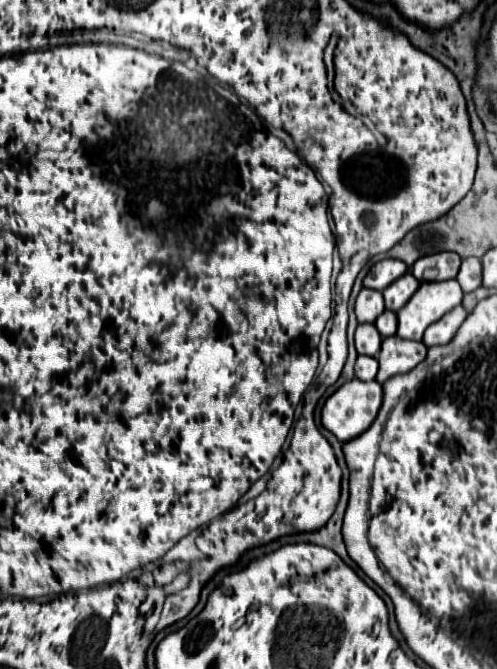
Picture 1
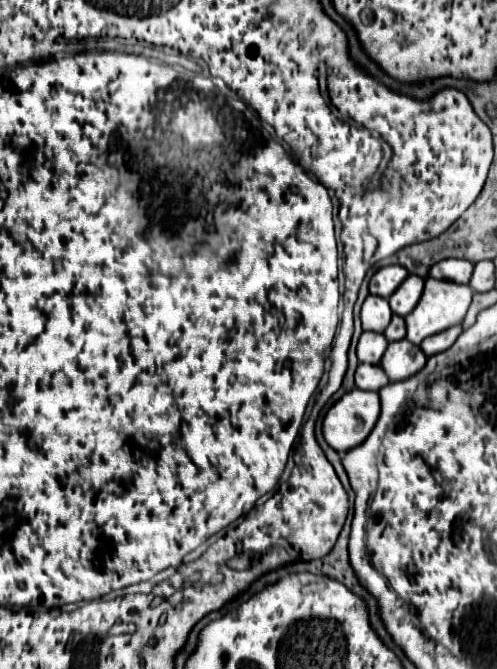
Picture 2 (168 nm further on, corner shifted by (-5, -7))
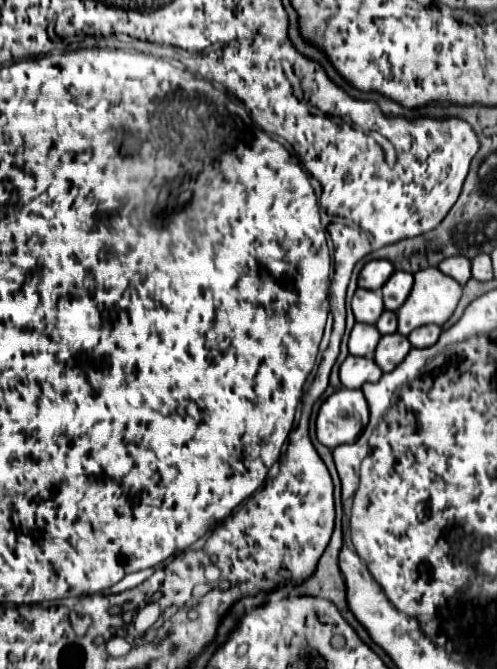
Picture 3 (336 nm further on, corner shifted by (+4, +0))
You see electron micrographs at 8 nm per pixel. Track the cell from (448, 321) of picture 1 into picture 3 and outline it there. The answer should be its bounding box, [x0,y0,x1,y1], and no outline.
[409,325,443,349]

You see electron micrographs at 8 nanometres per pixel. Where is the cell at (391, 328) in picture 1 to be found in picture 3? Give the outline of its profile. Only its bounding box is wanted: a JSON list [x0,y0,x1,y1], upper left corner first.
[375,311,397,335]

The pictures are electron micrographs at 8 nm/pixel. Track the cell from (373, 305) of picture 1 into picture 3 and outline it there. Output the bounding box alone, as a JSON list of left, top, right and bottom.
[351,289,385,323]

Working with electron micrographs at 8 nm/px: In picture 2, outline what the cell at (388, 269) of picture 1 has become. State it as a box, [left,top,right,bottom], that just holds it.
[370,266,408,298]

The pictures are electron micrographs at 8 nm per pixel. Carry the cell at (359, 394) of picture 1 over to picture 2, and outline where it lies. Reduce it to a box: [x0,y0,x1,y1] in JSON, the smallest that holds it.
[324,392,380,454]

